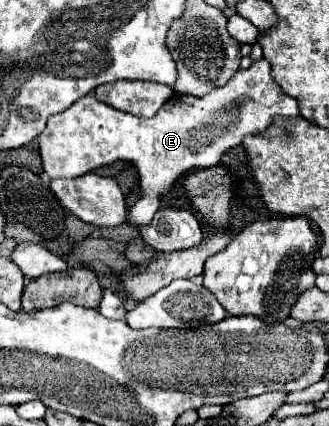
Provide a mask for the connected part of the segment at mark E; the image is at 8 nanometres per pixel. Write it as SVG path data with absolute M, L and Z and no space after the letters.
M262 58L248 70L238 70L226 86L212 90L204 98L172 94L152 118L118 112L96 100L94 94L82 96L64 112L48 118L38 144L48 178L82 176L116 160L132 162L140 176L142 196L128 218L144 226L158 212L162 198L174 188L178 178L216 166L224 152L242 144L246 134L264 132L276 114L298 116L298 104L272 80L270 64Z

